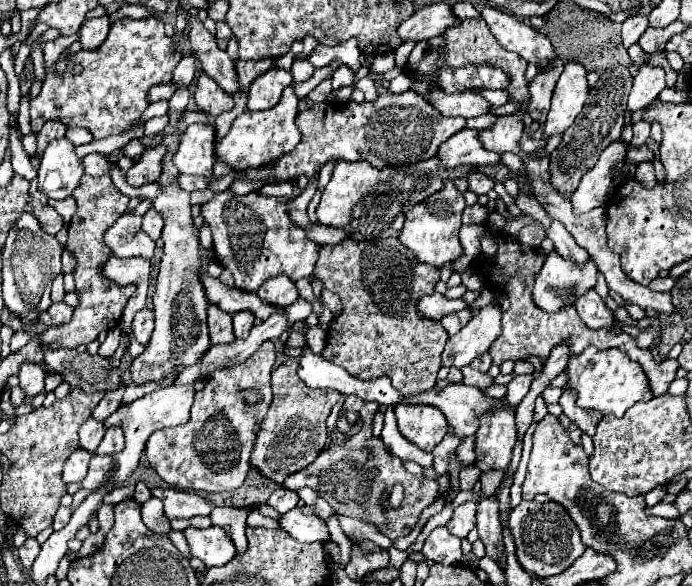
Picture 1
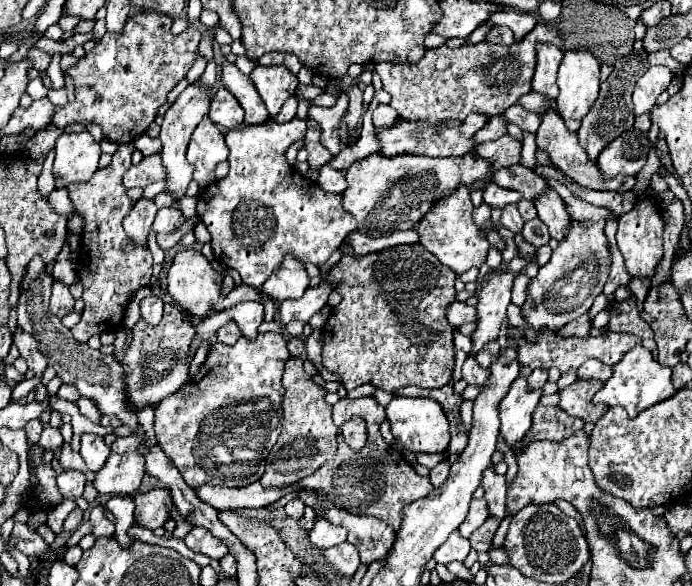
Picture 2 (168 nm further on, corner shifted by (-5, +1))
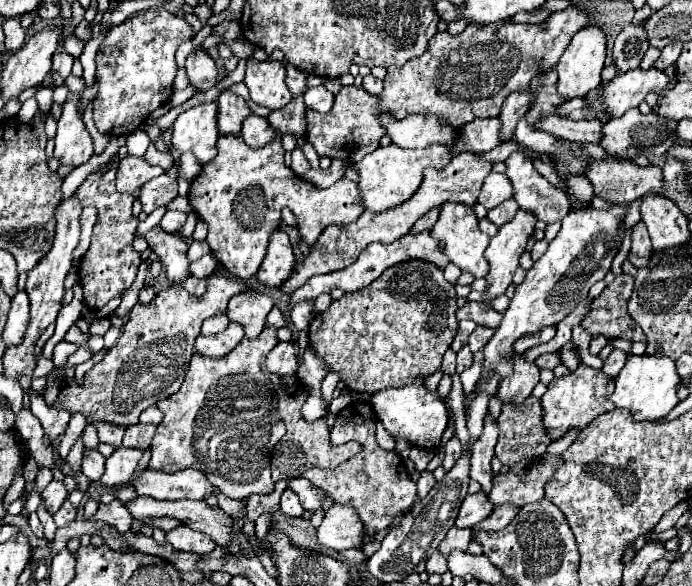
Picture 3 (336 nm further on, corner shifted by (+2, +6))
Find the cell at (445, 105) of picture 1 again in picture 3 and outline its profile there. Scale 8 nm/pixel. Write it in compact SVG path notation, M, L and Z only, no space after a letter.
M544 115L544 119L540 119L538 131L546 131L554 137L568 139L568 141L598 143L602 125L598 121L572 121L572 119L566 119L566 117Z

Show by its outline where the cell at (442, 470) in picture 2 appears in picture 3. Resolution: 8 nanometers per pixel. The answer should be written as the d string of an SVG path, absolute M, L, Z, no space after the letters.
M422 471L420 473L420 479L418 479L418 497L424 497L424 495L428 495L428 491L434 487L434 483L436 483L436 479L434 479L434 475L432 475L432 471Z

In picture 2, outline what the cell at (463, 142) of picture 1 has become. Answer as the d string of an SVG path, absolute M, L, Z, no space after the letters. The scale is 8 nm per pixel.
M495 116L495 118L491 118L487 122L487 128L483 128L483 130L479 130L475 134L475 144L481 144L485 140L497 140L505 132L507 132L507 120L505 120L505 116Z

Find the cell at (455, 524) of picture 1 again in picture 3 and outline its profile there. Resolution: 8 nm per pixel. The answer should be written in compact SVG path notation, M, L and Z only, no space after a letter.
M482 491L474 495L466 495L456 519L456 527L472 527L478 521L486 519L492 513L492 509L494 505L488 501L488 497Z

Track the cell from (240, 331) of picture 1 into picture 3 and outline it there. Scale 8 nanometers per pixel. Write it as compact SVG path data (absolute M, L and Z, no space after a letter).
M244 291L230 299L228 317L230 321L240 323L244 327L244 333L248 339L256 339L264 329L266 315L270 313L272 307L274 303L270 297L258 291Z

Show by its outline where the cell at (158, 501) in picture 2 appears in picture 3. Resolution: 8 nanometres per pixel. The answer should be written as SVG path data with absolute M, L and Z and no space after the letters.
M118 499L108 503L108 505L100 503L94 519L100 519L100 521L116 527L120 533L126 533L130 529L132 521L134 521L132 515L128 515L128 507L124 507L124 503L118 501Z

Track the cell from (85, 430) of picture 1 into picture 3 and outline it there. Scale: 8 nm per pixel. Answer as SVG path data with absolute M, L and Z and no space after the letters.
M86 449L84 459L82 459L82 473L90 481L98 481L104 473L104 457L100 455L98 449Z

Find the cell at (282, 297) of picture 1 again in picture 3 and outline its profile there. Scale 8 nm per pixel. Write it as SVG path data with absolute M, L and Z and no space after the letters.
M276 229L272 233L268 253L256 273L256 279L264 287L278 289L280 285L284 285L290 279L294 267L296 267L296 257L294 257L290 239L282 229Z

